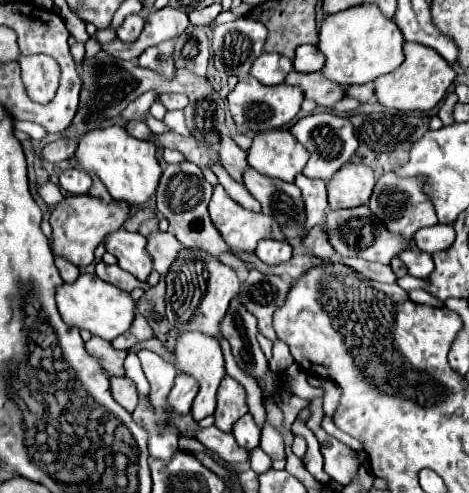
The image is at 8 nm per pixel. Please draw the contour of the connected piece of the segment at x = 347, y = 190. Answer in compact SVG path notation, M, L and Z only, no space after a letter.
M344 164L328 182L328 204L332 210L362 206L368 202L374 184L372 168L364 164Z

